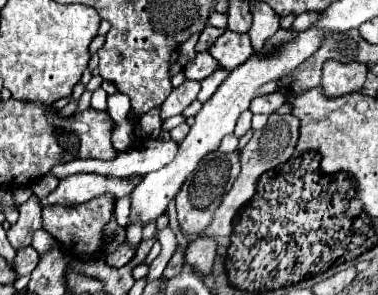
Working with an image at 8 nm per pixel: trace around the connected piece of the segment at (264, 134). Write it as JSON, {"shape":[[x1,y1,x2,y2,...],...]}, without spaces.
{"shape":[[269,115,269,121,263,129,255,131,251,141,243,147,241,151,241,173,237,177,237,181,233,183,231,191,223,197,223,203,219,205,215,217,213,217,213,223,207,227,207,231,203,235,209,235,209,237,229,237,231,235,231,221,235,217,235,213,255,195,255,185,257,185,257,179,269,171,269,169,275,169,277,165,285,163,291,155,293,155,293,149,295,149,295,143,297,143,297,137,299,137,299,119,295,115]]}

